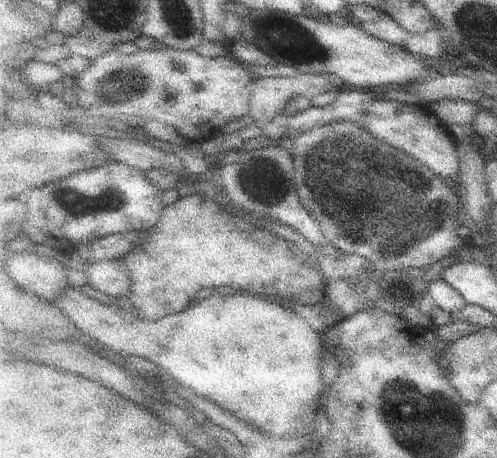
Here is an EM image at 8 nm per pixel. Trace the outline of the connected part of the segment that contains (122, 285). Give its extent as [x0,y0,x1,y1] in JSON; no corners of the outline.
[84,259,131,300]

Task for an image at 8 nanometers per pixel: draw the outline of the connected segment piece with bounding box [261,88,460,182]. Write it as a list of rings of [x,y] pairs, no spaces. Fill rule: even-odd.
[[[344,88],[332,104],[322,107],[311,105],[308,110],[296,114],[296,116],[280,114],[261,132],[265,133],[272,143],[276,143],[282,136],[287,136],[290,130],[300,133],[304,130],[312,130],[316,126],[346,120],[356,122],[358,126],[362,126],[372,136],[378,136],[378,140],[384,140],[390,146],[396,146],[398,150],[402,150],[406,154],[412,154],[416,160],[420,160],[430,170],[434,170],[434,174],[438,174],[440,178],[451,182],[457,181],[460,172],[460,160],[458,160],[458,150],[456,150],[454,136],[452,136],[449,126],[444,124],[440,118],[436,118],[436,114],[427,110],[426,107],[406,104],[402,101],[372,100],[367,90]]]

